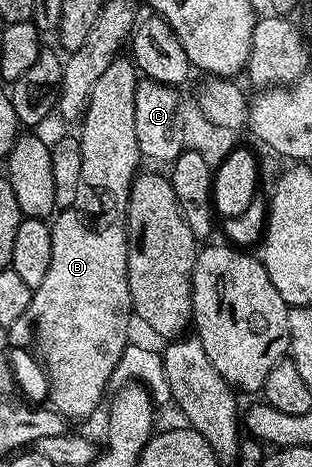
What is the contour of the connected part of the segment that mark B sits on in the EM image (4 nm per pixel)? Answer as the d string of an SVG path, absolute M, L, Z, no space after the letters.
M121 55L117 57L114 63L110 63L110 67L106 67L98 83L94 83L94 91L88 100L88 111L82 118L81 127L78 130L80 138L80 146L82 147L82 185L78 191L78 199L76 204L60 209L55 214L52 226L52 250L50 251L50 268L46 271L46 279L42 279L42 283L34 290L32 294L32 302L28 308L31 316L36 316L36 333L44 340L44 357L43 364L46 366L47 377L49 381L49 393L51 408L61 413L69 422L80 421L83 417L88 417L96 408L105 400L106 394L109 392L112 372L118 365L118 361L122 358L123 351L130 344L128 338L128 328L134 322L134 314L132 312L132 300L130 299L130 287L128 286L128 192L132 186L132 180L141 168L142 154L138 147L138 131L134 131L134 91L136 90L136 82L138 80L138 70L127 56Z

